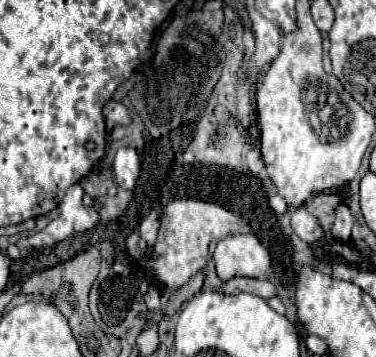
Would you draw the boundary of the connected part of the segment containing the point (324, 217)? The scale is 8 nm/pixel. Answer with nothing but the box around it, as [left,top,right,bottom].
[304,193,344,231]

